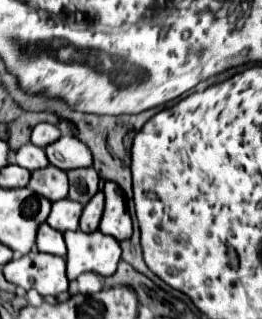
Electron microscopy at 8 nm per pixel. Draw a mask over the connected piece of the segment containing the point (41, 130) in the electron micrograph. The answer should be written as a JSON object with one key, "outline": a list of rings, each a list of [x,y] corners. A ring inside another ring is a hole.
{"outline":[[[39,123],[31,131],[31,143],[35,143],[37,147],[47,147],[53,141],[57,141],[59,137],[61,137],[59,129],[55,125],[51,125],[51,123]]]}

